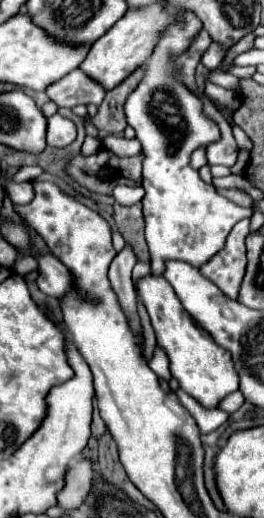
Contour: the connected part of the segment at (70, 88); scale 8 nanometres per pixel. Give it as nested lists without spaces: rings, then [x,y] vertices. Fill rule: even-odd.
[[[79,68],[63,76],[59,82],[51,84],[45,92],[49,100],[53,100],[59,108],[73,108],[77,104],[99,106],[107,94],[107,90],[97,80],[93,80]]]

